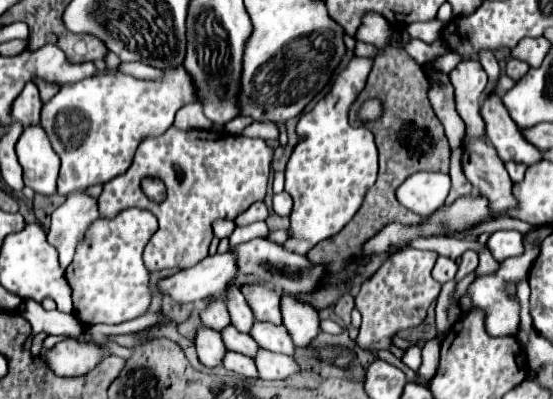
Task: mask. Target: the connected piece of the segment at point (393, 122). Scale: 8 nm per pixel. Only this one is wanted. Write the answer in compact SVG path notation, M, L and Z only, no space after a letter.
M387 45L385 49L381 49L375 55L373 69L369 73L365 89L357 97L357 103L363 103L365 99L371 99L371 97L377 97L383 101L381 123L373 121L367 125L369 131L373 133L375 145L379 149L379 177L377 177L375 185L367 191L365 201L363 201L361 209L355 213L355 217L351 219L351 223L347 223L341 229L341 233L329 237L327 241L317 243L307 253L307 257L313 263L327 265L327 275L325 275L325 281L321 283L321 287L309 295L297 295L299 299L311 303L315 309L325 309L325 307L333 305L345 293L357 293L361 283L365 279L369 279L381 267L381 263L389 255L373 257L367 267L359 267L355 263L355 257L361 253L363 243L369 237L373 237L381 227L385 227L391 221L407 223L407 225L421 223L423 217L405 209L397 201L397 197L395 197L397 185L401 185L401 181L405 181L405 177L409 177L417 171L449 173L451 149L449 149L443 125L439 123L439 119L435 117L435 113L431 109L431 103L427 99L427 89L429 89L429 79L425 77L421 67L405 53L405 49L395 47L395 45Z

